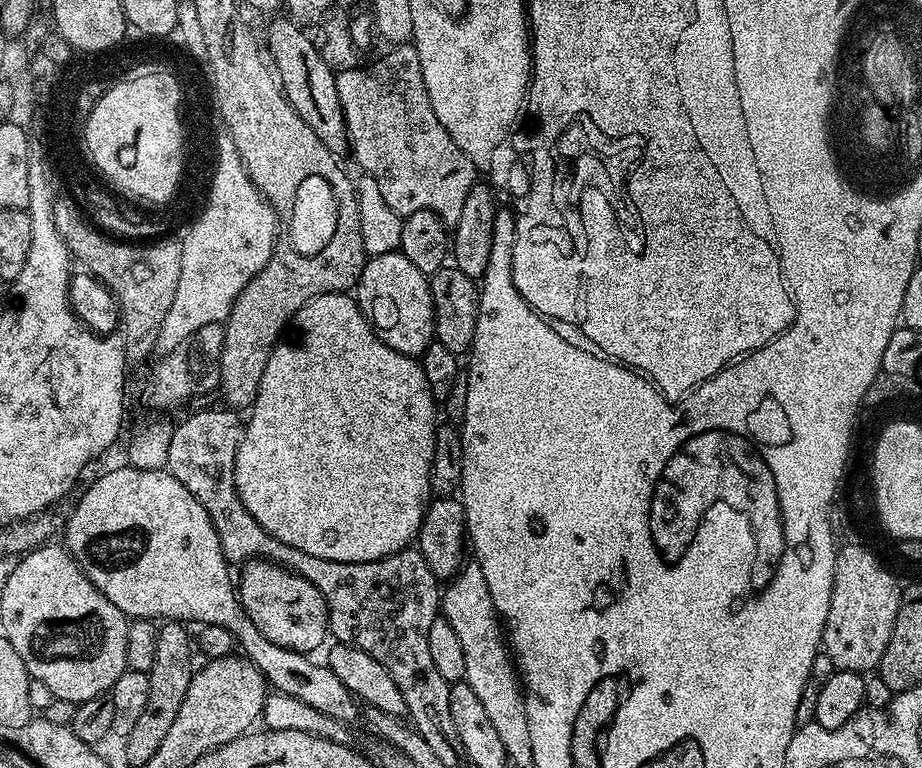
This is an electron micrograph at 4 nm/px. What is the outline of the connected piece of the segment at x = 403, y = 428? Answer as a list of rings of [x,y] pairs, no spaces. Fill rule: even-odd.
[[[342,292],[322,294],[306,302],[306,306],[302,306],[302,310],[298,310],[292,317],[291,327],[296,328],[296,333],[292,340],[285,339],[273,347],[266,362],[266,370],[262,374],[262,382],[258,386],[256,401],[250,405],[247,413],[249,416],[246,416],[244,433],[236,451],[232,471],[238,498],[242,498],[242,506],[252,515],[254,522],[262,526],[262,530],[278,538],[278,542],[294,546],[294,550],[302,550],[314,558],[347,564],[369,564],[371,560],[381,560],[395,552],[401,552],[417,539],[420,524],[424,520],[424,509],[430,503],[431,464],[434,462],[438,427],[438,404],[426,382],[426,374],[419,359],[386,346],[386,342],[382,342],[382,338],[378,338],[378,334],[372,329],[372,323],[362,314],[360,305],[351,295]]]

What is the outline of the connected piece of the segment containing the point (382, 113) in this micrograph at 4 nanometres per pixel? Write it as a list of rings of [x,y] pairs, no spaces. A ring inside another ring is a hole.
[[[406,43],[397,44],[387,50],[389,52],[381,60],[374,61],[369,68],[348,68],[345,72],[340,70],[335,73],[338,98],[341,99],[342,112],[345,114],[350,156],[360,163],[359,171],[363,175],[372,176],[374,182],[378,182],[378,190],[382,193],[382,198],[386,198],[386,206],[390,206],[390,210],[394,210],[402,218],[414,214],[418,210],[430,210],[434,214],[438,214],[440,221],[445,226],[454,226],[458,222],[458,218],[462,218],[462,205],[466,203],[466,194],[470,194],[472,187],[478,183],[477,165],[472,164],[470,158],[466,158],[466,154],[462,154],[462,150],[458,150],[458,146],[454,146],[454,138],[450,138],[450,134],[446,134],[446,126],[442,126],[442,122],[438,122],[438,114],[434,114],[434,106],[430,106],[430,94],[426,94],[426,82],[422,78],[422,66],[418,62],[415,47],[411,43]]]

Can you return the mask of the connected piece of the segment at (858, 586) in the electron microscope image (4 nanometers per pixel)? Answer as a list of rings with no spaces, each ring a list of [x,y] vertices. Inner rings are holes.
[[[848,544],[836,554],[834,586],[830,594],[830,610],[824,623],[822,651],[830,654],[837,670],[871,673],[879,669],[882,654],[890,642],[894,622],[902,603],[902,587],[892,572],[868,548]]]

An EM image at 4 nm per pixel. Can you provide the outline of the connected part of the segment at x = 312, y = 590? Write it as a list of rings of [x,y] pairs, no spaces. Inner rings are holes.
[[[259,558],[247,561],[239,572],[240,605],[254,626],[258,626],[258,630],[270,638],[270,642],[295,652],[312,654],[324,639],[329,639],[328,607],[318,586],[311,584],[305,576],[299,576],[291,568],[283,568],[281,564]]]

